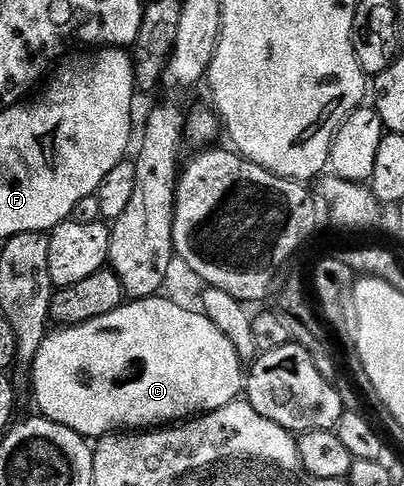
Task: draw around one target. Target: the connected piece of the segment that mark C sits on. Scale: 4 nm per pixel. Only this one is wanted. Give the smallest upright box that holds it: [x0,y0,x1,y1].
[29,296,245,440]

